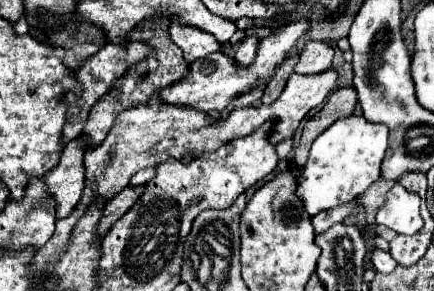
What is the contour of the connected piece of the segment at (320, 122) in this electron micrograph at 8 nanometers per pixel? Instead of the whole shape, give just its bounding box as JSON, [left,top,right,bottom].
[294,87,356,171]

